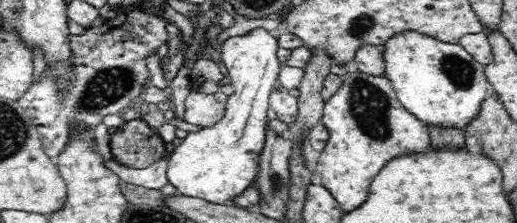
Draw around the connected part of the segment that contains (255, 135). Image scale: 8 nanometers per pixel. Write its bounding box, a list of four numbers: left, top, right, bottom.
[167,27,282,205]

